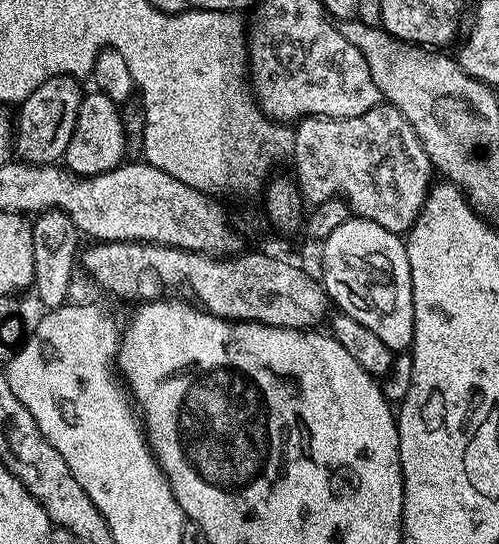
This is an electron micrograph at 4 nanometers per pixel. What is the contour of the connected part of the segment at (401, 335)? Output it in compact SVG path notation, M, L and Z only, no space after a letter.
M349 216L324 238L319 250L319 277L331 305L339 313L354 316L358 324L370 328L386 348L393 352L407 351L414 332L414 304L405 239L382 228L382 224Z

